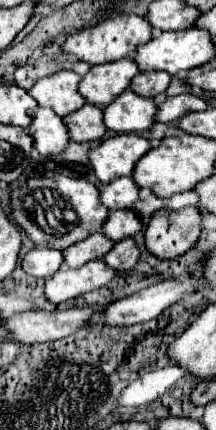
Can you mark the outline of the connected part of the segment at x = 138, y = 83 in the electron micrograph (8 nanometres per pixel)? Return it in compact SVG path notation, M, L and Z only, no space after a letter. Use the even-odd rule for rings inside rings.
M148 71L148 73L138 73L132 79L130 89L146 97L156 97L168 89L168 83L170 83L170 75L166 75L166 71Z

